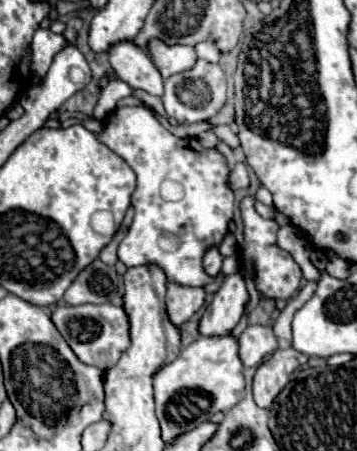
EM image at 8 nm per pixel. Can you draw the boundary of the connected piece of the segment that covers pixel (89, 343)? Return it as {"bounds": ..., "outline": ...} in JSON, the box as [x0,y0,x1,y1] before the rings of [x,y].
{"bounds":[51,304,129,370],"outline":[[[81,304],[81,306],[57,306],[51,314],[53,324],[61,332],[61,336],[67,340],[71,350],[77,354],[77,358],[85,364],[97,366],[99,370],[109,370],[109,366],[115,366],[119,356],[129,348],[129,318],[125,318],[125,310],[121,306],[113,304]]]}

